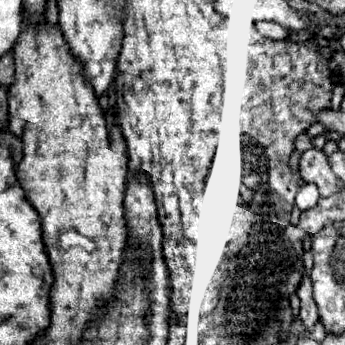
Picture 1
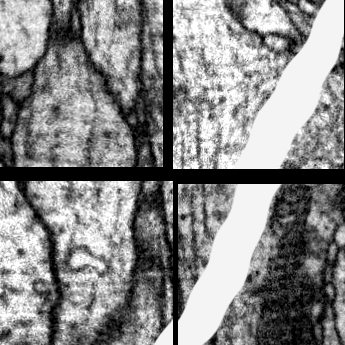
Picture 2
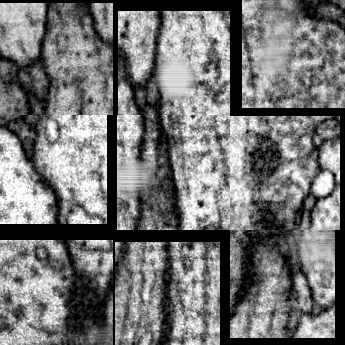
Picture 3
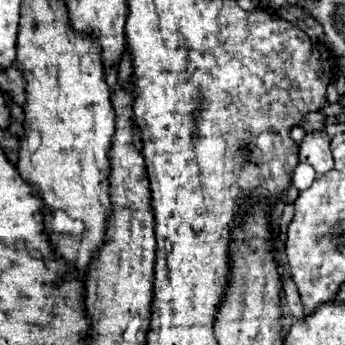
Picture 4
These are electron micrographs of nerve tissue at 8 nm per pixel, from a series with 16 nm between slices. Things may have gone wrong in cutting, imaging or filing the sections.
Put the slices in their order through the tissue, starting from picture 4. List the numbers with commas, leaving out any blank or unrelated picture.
4, 3, 2, 1

